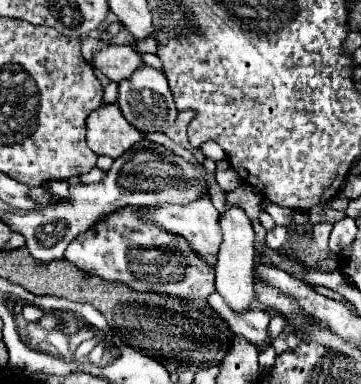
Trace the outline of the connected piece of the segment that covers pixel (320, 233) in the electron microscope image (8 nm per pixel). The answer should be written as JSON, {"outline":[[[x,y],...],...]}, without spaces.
{"outline":[[[315,224],[313,228],[313,240],[321,250],[327,250],[329,246],[329,234],[331,234],[331,224]]]}

